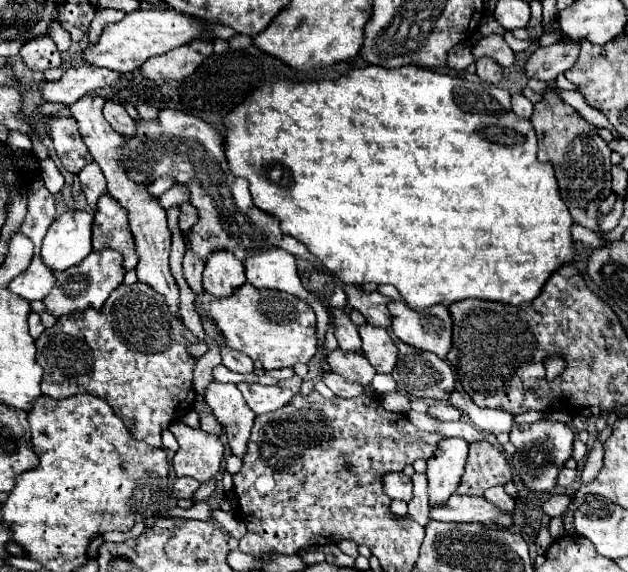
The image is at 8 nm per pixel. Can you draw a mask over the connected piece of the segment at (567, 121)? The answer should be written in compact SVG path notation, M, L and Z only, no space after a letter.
M553 91L545 93L543 101L535 105L531 123L539 137L537 159L553 165L561 199L565 201L573 221L597 231L599 203L611 193L611 149L599 135L593 133L595 125L587 123Z

